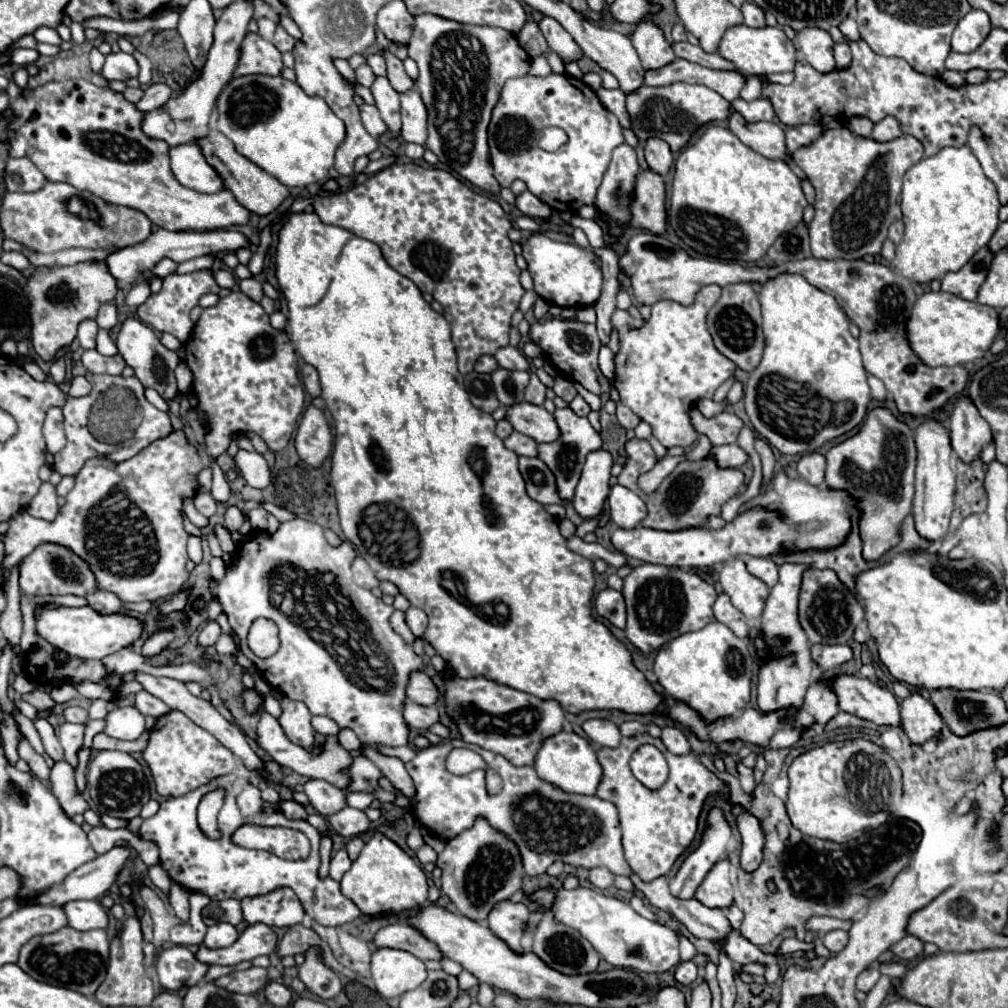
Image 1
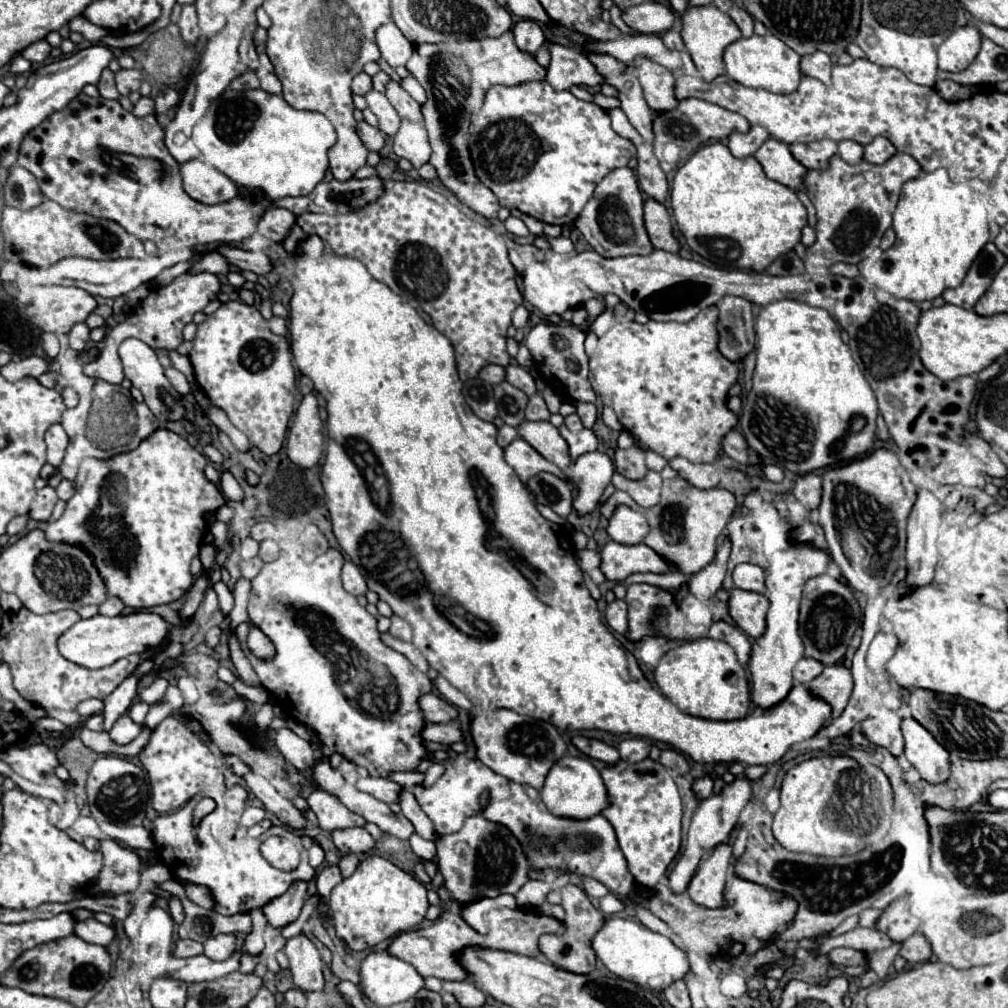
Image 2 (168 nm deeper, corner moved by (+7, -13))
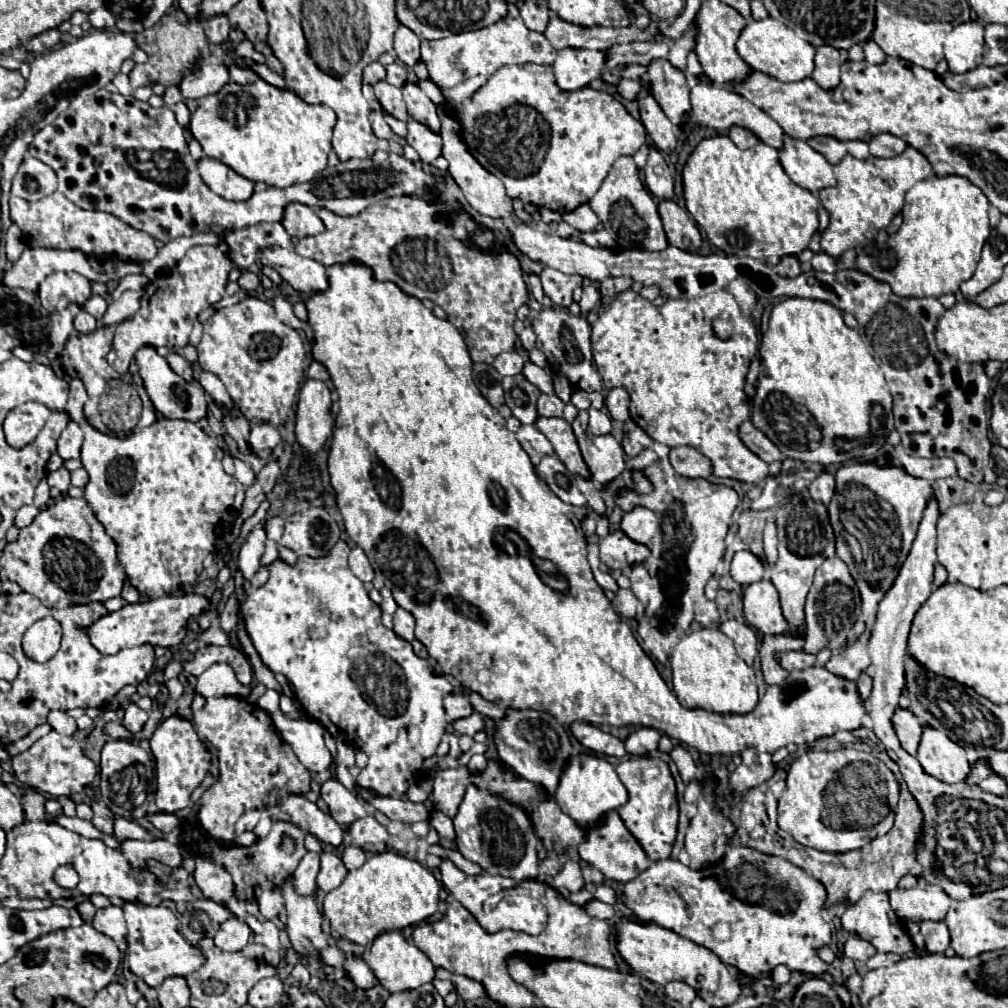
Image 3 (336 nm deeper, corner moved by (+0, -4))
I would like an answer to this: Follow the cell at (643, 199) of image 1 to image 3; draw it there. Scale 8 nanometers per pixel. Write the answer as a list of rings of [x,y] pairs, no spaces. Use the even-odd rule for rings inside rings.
[[[662,201],[660,219],[664,223],[666,239],[672,247],[678,247],[688,253],[698,253],[700,245],[704,245],[700,229],[694,225],[685,207],[674,201]]]

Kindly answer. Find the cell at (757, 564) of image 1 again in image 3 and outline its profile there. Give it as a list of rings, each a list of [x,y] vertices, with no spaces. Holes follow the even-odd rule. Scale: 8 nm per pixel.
[[[738,551],[734,553],[730,565],[728,565],[730,577],[740,585],[750,585],[762,579],[764,575],[764,563],[760,563],[752,553]]]

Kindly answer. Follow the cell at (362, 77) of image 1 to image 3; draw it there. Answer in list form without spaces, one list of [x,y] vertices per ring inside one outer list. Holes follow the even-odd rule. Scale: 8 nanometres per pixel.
[[[374,61],[374,63],[370,63],[366,69],[364,69],[364,83],[370,83],[370,85],[374,85],[376,81],[380,81],[380,79],[384,79],[384,67],[378,63],[378,61]]]

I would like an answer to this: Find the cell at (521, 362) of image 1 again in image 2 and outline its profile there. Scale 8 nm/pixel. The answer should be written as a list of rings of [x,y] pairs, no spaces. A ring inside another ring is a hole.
[[[509,364],[509,366],[505,368],[505,372],[507,372],[505,380],[507,380],[509,384],[513,384],[513,386],[519,388],[519,390],[523,390],[527,396],[531,396],[531,394],[535,392],[535,380],[531,378],[531,374],[529,374],[525,368],[521,368],[521,366],[517,366],[517,364]]]

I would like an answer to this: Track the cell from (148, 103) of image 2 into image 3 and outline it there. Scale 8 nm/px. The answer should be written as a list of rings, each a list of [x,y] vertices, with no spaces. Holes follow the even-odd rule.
[[[166,87],[166,93],[164,93],[164,105],[166,107],[170,107],[170,109],[174,109],[176,107],[176,103],[180,103],[182,101],[182,93],[180,93],[180,89],[178,87]]]

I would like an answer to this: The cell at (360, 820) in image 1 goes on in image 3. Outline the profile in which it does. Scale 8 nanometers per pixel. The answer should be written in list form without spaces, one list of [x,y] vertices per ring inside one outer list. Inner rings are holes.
[[[372,815],[352,823],[350,839],[358,849],[362,849],[366,853],[382,853],[382,851],[386,851],[386,847],[390,843],[388,831]]]

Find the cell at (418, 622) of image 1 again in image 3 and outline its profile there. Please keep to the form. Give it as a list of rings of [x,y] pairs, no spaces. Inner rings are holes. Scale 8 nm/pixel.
[[[396,609],[392,621],[394,621],[392,631],[394,631],[396,637],[400,637],[404,641],[412,641],[414,639],[414,619],[412,619],[412,615],[404,613],[402,609]]]

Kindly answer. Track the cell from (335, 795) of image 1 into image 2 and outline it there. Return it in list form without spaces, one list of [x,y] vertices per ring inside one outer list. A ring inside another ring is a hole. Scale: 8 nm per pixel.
[[[313,790],[307,798],[307,804],[309,804],[309,810],[315,812],[315,816],[319,820],[319,828],[323,828],[327,832],[337,830],[337,828],[351,828],[351,826],[367,824],[365,818],[351,812],[335,796],[331,796],[323,790]]]

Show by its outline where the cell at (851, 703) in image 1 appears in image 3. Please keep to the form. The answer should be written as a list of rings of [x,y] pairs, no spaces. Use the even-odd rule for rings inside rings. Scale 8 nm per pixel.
[[[898,709],[894,715],[894,729],[896,729],[902,749],[908,755],[916,755],[918,745],[920,745],[920,737],[922,737],[922,729],[924,729],[922,721],[918,717],[914,717],[910,711]]]

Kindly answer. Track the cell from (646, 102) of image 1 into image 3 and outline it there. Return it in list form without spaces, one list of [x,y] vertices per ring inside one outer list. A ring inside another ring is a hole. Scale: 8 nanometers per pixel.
[[[698,83],[692,89],[690,99],[692,99],[692,115],[696,117],[696,121],[700,125],[716,129],[716,131],[728,131],[732,125],[736,125],[736,127],[742,127],[742,129],[754,133],[762,143],[766,143],[770,147],[776,147],[776,149],[782,149],[784,133],[782,133],[780,125],[766,111],[754,107],[748,99],[744,99],[736,91],[732,91],[728,87],[714,85],[714,83]]]

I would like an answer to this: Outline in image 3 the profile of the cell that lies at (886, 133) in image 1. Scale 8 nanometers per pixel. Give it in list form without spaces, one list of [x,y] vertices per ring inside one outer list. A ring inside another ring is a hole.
[[[888,133],[876,135],[876,137],[870,141],[870,155],[872,155],[872,157],[888,159],[888,157],[900,155],[904,149],[906,149],[906,145],[904,145],[898,137],[892,137],[892,135],[888,135]]]

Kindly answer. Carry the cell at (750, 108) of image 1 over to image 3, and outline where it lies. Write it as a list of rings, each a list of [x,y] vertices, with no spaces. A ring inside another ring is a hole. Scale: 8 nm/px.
[[[732,127],[730,133],[728,133],[728,139],[738,147],[738,149],[752,149],[760,143],[760,139],[756,135],[752,135],[750,131],[746,129],[740,129],[740,127]]]

